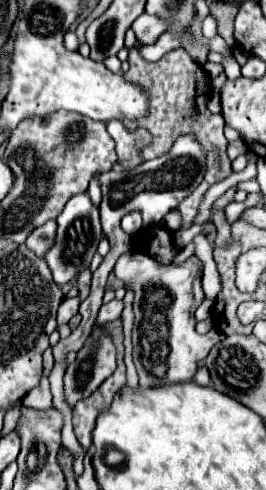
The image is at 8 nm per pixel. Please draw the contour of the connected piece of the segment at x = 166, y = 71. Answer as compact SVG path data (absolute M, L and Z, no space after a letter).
M136 41L134 49L130 49L130 57L128 57L128 63L130 63L130 71L124 73L126 81L128 83L139 83L146 89L148 97L150 97L150 109L146 113L146 117L140 117L140 121L122 121L126 125L126 129L134 129L134 127L146 127L150 133L152 133L152 143L142 147L140 149L140 157L142 161L146 159L154 159L154 157L160 157L164 153L168 153L174 145L174 141L180 137L180 135L188 135L188 133L194 133L198 135L198 141L204 149L204 153L208 153L214 145L220 147L220 169L216 171L214 165L206 167L206 177L202 181L202 193L190 193L180 205L178 205L178 211L182 215L182 229L190 227L194 223L194 217L198 215L198 207L204 199L204 193L220 179L226 179L232 169L230 169L230 159L226 155L226 147L228 147L228 141L224 137L224 121L210 121L212 113L208 111L208 107L204 105L204 109L200 109L198 105L198 85L196 85L196 71L198 71L198 63L184 51L184 49L174 49L170 53L166 53L160 61L156 63L150 63L146 59L142 59L140 55L140 47L142 43Z

